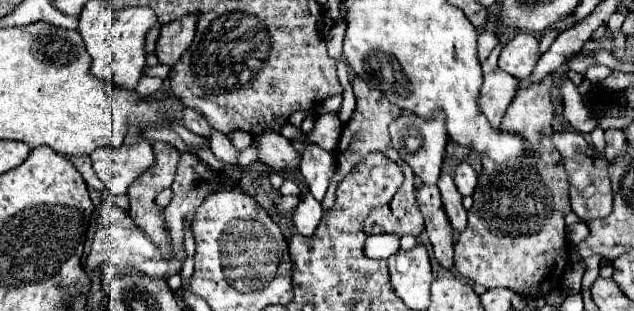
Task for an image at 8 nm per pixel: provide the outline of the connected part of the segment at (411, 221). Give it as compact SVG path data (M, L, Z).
M409 166L405 168L405 182L401 184L401 188L397 190L395 198L381 206L379 212L375 212L375 224L367 224L363 226L363 232L367 236L371 234L397 234L397 236L419 236L423 232L423 216L419 212L419 206L415 202L415 174Z

